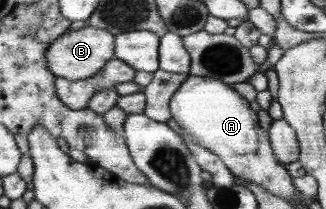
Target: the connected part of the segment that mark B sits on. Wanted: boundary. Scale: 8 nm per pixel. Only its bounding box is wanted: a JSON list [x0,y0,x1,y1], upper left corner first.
[49,25,117,81]

